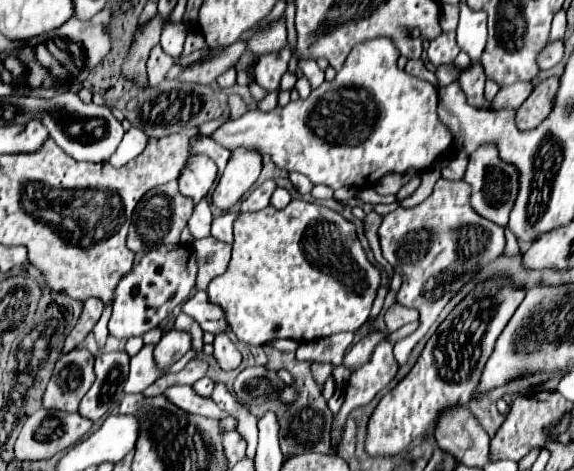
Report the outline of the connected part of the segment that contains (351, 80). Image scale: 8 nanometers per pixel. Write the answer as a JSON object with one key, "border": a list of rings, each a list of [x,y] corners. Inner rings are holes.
{"border":[[[375,37],[375,39],[367,39],[359,45],[355,45],[351,49],[351,53],[347,55],[347,61],[343,65],[341,71],[337,71],[335,79],[333,81],[323,81],[317,89],[311,91],[311,95],[303,101],[291,101],[289,105],[285,107],[277,107],[269,113],[263,113],[259,109],[255,111],[247,111],[241,119],[237,121],[227,121],[223,127],[219,127],[215,133],[213,133],[213,139],[217,143],[221,143],[225,149],[235,149],[235,145],[247,145],[247,149],[257,149],[259,153],[267,153],[273,157],[273,163],[279,167],[279,169],[285,169],[285,171],[297,171],[297,173],[303,173],[305,177],[309,177],[309,181],[313,185],[327,185],[331,189],[339,189],[339,187],[357,187],[357,189],[365,189],[365,187],[373,187],[379,183],[381,177],[385,177],[387,173],[405,173],[407,169],[415,169],[415,171],[427,171],[435,161],[439,159],[445,159],[447,155],[451,157],[455,153],[455,147],[453,147],[453,135],[451,131],[439,121],[437,117],[437,89],[431,87],[431,83],[423,81],[423,79],[417,79],[409,73],[405,73],[403,69],[397,67],[397,59],[399,59],[399,51],[397,47],[393,45],[393,41],[389,37]]]}

